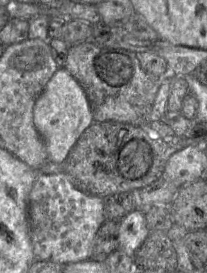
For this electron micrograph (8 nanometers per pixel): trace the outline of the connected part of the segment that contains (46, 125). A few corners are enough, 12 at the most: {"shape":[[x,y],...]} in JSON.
{"shape":[[64,68],[36,100],[48,161],[63,164],[94,122],[84,89]]}

